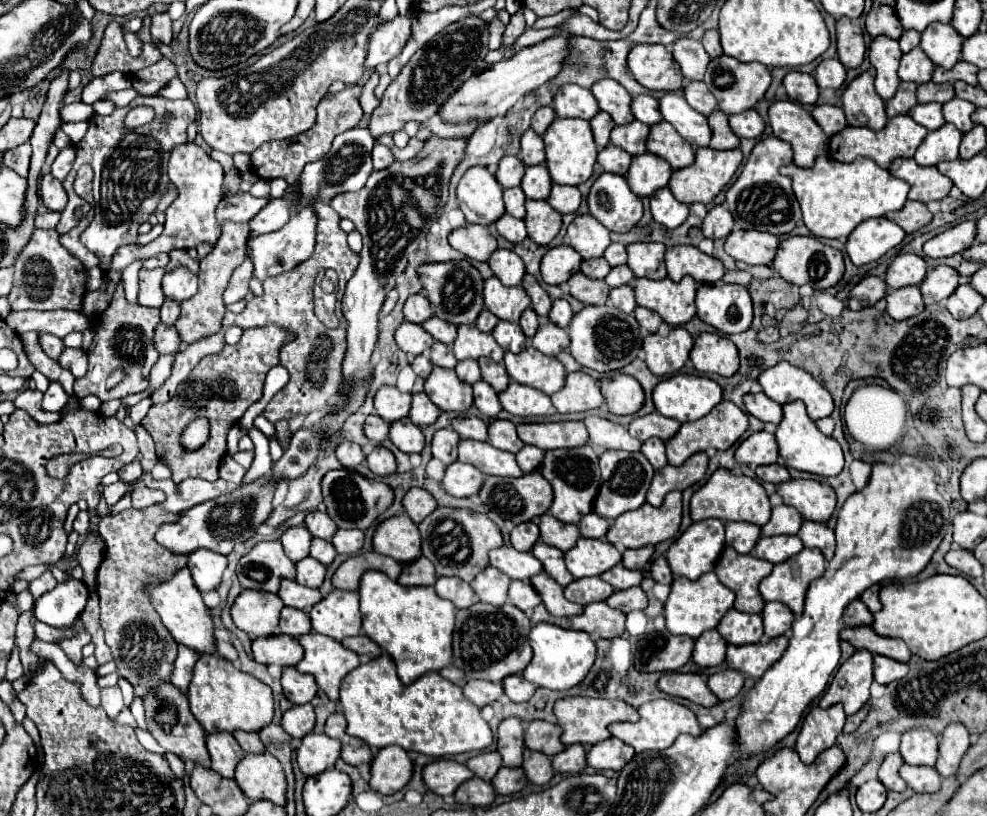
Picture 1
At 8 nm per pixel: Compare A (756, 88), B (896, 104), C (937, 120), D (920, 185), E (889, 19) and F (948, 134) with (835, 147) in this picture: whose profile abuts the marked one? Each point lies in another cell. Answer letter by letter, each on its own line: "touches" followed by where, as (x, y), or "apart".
A: apart
B: touches (898, 114)
C: touches (918, 122)
D: touches (899, 158)
E: apart
F: touches (920, 144)

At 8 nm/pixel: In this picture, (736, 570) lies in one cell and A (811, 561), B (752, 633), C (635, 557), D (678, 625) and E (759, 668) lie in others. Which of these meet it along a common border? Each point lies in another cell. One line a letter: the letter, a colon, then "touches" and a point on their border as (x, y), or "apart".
A: touches (761, 582)
B: touches (746, 612)
C: apart
D: touches (727, 587)
E: apart

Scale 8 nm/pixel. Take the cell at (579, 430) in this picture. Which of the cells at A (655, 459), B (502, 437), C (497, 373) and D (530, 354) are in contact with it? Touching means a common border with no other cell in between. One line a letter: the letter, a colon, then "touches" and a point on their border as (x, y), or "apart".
A: apart
B: touches (518, 436)
C: apart
D: apart

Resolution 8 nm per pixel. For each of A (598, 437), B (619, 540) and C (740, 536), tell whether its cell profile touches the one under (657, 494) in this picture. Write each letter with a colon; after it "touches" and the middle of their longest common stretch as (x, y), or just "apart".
A: apart
B: touches (664, 499)
C: apart

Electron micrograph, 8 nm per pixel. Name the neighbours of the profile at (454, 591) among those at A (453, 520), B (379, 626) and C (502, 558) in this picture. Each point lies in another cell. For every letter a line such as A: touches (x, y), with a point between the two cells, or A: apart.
A: touches (455, 577)
B: touches (444, 598)
C: apart

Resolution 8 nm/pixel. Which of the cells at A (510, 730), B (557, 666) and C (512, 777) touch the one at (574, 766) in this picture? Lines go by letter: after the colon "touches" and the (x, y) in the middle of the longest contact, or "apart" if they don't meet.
A: apart
B: apart
C: apart

